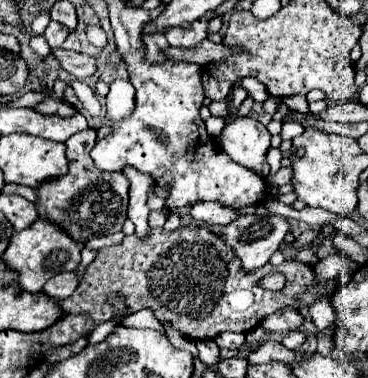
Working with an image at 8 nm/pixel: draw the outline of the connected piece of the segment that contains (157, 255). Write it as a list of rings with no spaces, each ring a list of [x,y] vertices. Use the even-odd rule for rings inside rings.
[[[184,226],[184,228],[172,230],[172,232],[166,232],[164,228],[148,228],[148,236],[144,240],[138,238],[136,234],[132,234],[132,236],[126,236],[118,248],[112,246],[112,248],[98,250],[98,258],[86,268],[76,292],[68,300],[62,300],[60,306],[66,314],[88,314],[88,316],[92,316],[92,320],[96,324],[102,324],[114,316],[114,310],[108,302],[108,294],[116,292],[126,304],[124,316],[148,308],[154,312],[154,316],[160,322],[170,322],[178,332],[182,332],[190,340],[198,340],[198,338],[212,340],[220,332],[226,332],[226,330],[250,332],[252,328],[256,328],[260,324],[260,320],[264,320],[264,316],[270,316],[284,306],[292,306],[294,296],[302,294],[304,290],[306,290],[306,306],[316,302],[322,292],[334,294],[336,280],[328,280],[322,286],[314,286],[314,280],[316,280],[316,272],[310,266],[290,262],[290,260],[282,262],[278,266],[264,264],[264,268],[258,268],[256,272],[244,272],[240,268],[240,260],[232,254],[232,248],[228,248],[220,240],[218,234],[212,234],[206,228]],[[270,272],[282,272],[286,276],[286,286],[280,292],[268,292],[268,290],[262,290],[256,286],[256,282]]]

